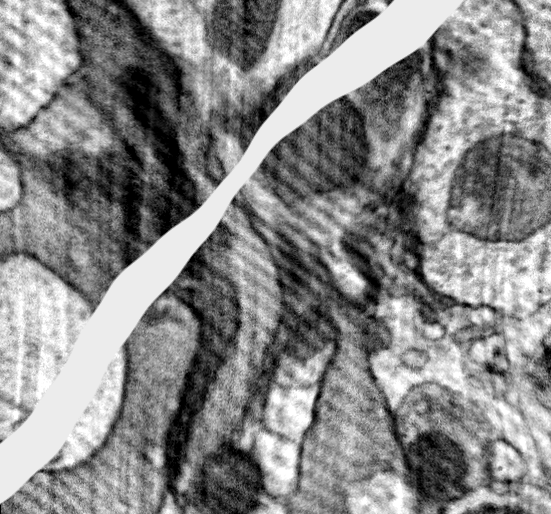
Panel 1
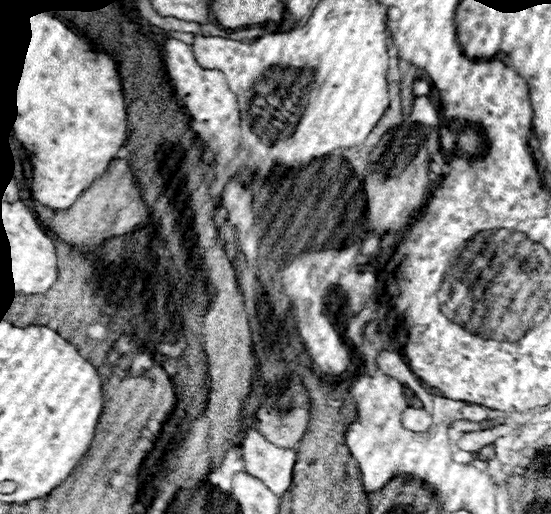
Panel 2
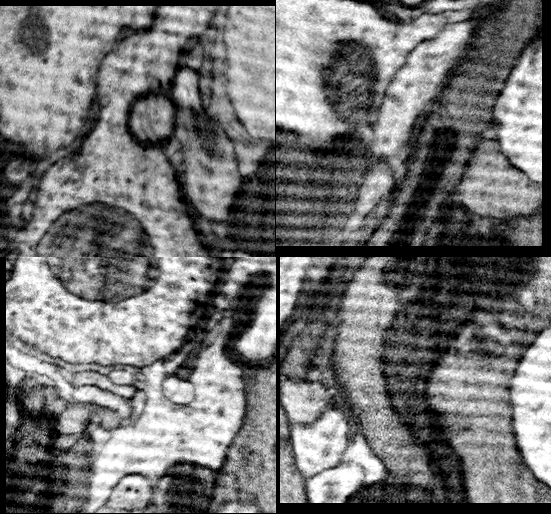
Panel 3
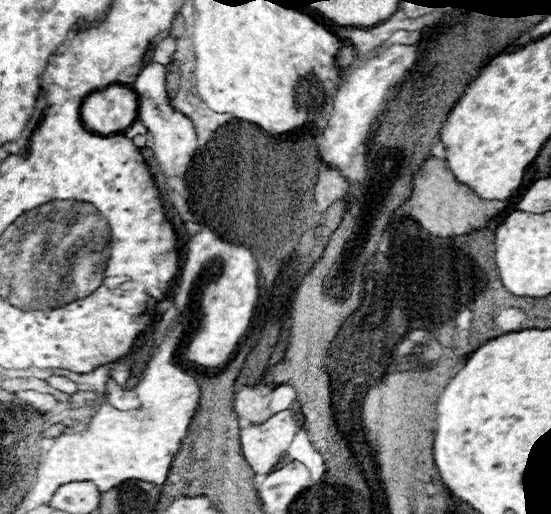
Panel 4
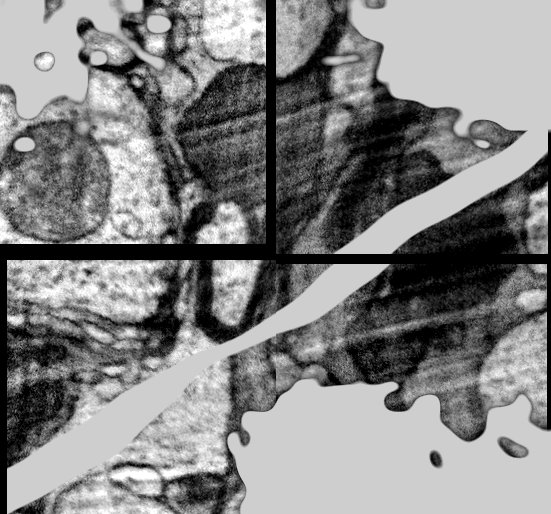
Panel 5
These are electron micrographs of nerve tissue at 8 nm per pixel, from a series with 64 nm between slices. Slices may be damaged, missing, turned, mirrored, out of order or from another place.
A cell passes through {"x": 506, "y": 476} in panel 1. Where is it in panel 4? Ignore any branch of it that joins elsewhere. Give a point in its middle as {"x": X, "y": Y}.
{"x": 81, "y": 498}

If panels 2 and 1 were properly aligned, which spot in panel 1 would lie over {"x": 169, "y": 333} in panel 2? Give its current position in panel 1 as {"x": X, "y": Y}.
{"x": 192, "y": 269}

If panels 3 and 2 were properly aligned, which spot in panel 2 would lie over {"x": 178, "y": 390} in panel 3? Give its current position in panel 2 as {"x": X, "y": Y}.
{"x": 416, "y": 418}

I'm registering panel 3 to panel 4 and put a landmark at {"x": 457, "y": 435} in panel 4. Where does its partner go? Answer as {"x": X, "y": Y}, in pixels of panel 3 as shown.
{"x": 537, "y": 414}

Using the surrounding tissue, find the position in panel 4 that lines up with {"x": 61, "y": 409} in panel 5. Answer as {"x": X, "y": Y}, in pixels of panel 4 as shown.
{"x": 26, "y": 469}

